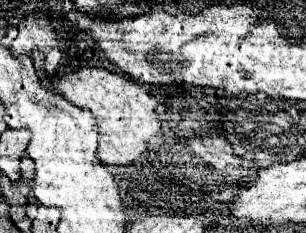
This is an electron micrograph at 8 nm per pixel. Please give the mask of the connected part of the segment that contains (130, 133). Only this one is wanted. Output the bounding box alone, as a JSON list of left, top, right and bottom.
[43,67,161,165]

